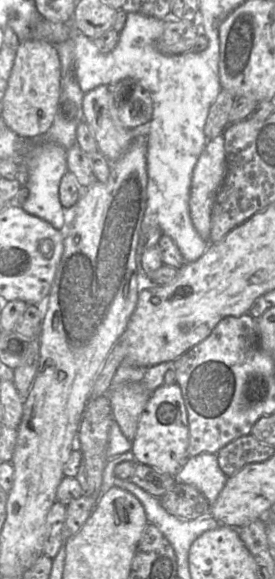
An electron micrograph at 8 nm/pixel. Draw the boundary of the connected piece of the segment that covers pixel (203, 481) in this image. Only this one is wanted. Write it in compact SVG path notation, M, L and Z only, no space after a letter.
M201 453L189 457L174 476L175 483L189 484L197 488L212 505L223 489L227 476L218 464L214 453Z

